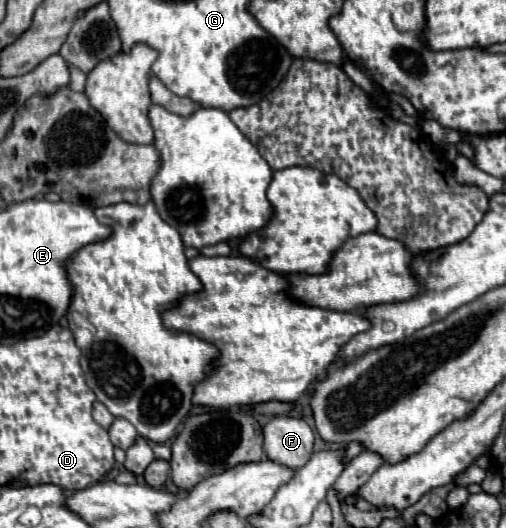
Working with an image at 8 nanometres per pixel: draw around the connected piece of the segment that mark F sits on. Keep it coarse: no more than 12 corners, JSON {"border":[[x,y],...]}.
{"border":[[273,417],[263,427],[265,455],[303,467],[313,431],[303,419]]}

